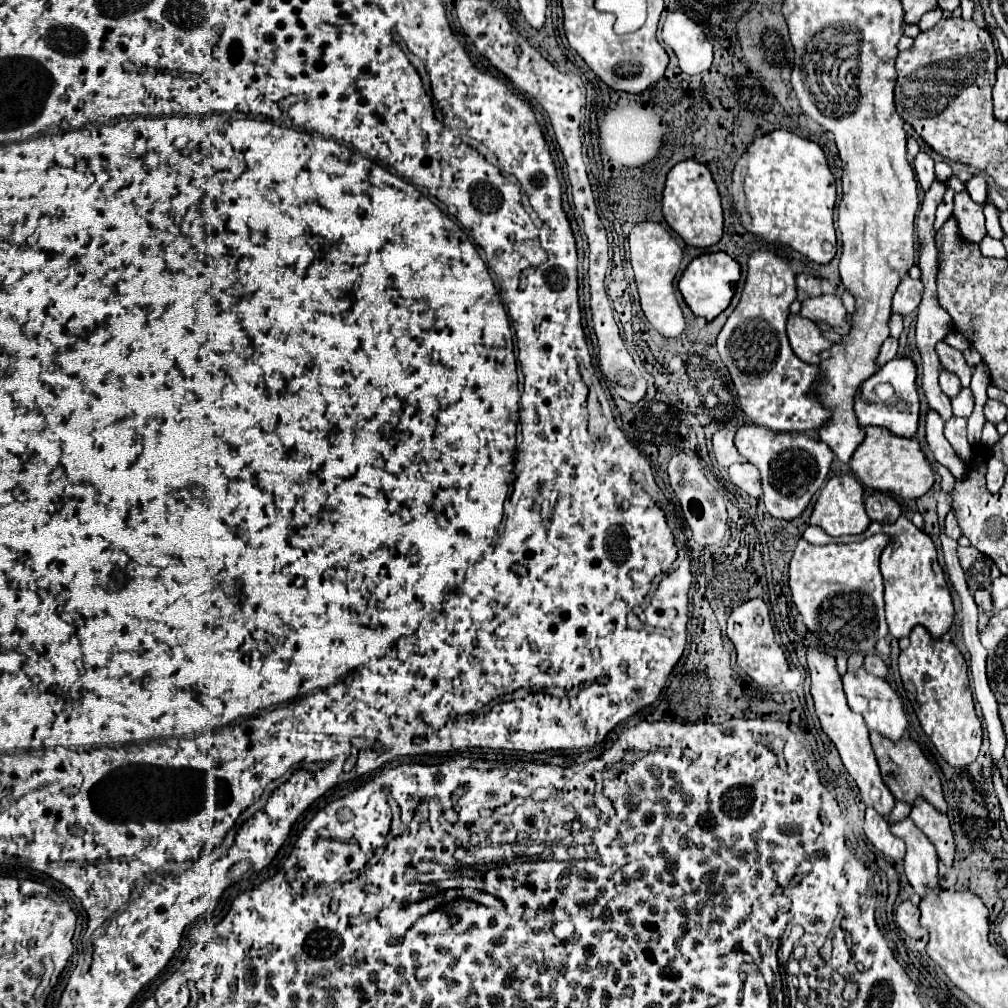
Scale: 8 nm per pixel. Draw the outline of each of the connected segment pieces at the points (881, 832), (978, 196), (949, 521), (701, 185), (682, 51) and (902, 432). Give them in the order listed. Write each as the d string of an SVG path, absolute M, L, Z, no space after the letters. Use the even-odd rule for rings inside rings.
M866 809L866 819L864 819L864 833L870 839L870 843L882 851L886 857L890 857L892 861L902 861L904 853L906 853L906 845L902 839L898 839L896 835L892 835L890 831L890 823L878 815L874 809Z
M974 175L970 181L966 181L966 191L968 191L970 197L972 197L976 203L980 203L980 205L984 205L986 199L988 199L986 181L984 181L982 175Z
M952 511L946 515L946 523L944 523L944 527L946 527L946 535L948 535L950 539L958 541L958 539L962 537L962 531L960 531L960 527L958 527L956 517L954 517L954 513L952 513Z
M688 159L670 169L662 197L662 213L666 223L686 241L686 245L706 249L722 239L724 219L720 195L710 171L702 163Z
M674 11L666 17L662 27L662 39L674 49L680 61L680 69L688 75L698 75L712 65L712 41L704 33L702 25L690 19L686 13Z
M896 357L882 365L870 379L866 379L856 395L854 413L860 425L878 425L886 427L898 437L912 437L918 429L920 401L916 393L916 367L908 357ZM879 398L879 399L878 399Z

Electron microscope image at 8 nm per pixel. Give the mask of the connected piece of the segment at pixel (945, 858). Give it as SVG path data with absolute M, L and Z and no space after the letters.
M916 799L910 817L912 817L914 825L920 827L920 831L934 843L940 861L946 867L952 867L956 849L954 849L954 837L952 837L948 817L944 813L938 813L936 809L932 809L932 805L926 799Z

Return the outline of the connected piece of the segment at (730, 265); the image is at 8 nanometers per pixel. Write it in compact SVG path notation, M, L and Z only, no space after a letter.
M702 253L686 267L684 275L680 277L678 289L694 315L712 321L730 305L730 299L734 295L734 283L738 279L740 279L740 265L736 259L732 259L726 253Z

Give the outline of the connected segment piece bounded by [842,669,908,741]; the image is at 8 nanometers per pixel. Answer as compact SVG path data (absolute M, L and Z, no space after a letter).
M858 669L854 673L846 673L842 677L844 681L844 693L848 697L848 705L852 711L860 713L866 721L866 727L870 731L876 731L892 741L900 741L904 737L904 731L908 729L908 717L902 709L902 703L898 699L898 695L892 691L892 687L888 685L888 681L880 679L880 677L874 677L870 673L866 673L864 669Z

